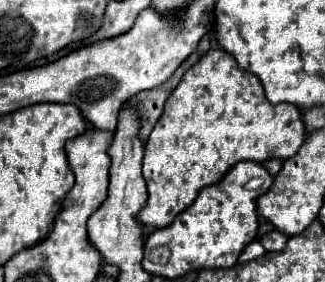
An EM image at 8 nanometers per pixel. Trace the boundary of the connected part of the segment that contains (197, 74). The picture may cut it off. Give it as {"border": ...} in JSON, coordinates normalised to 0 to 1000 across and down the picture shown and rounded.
{"border":[[[649,174],[563,266],[446,507],[440,628],[458,706],[415,777],[446,805],[514,805],[600,713],[612,670],[680,642],[723,578],[889,564],[932,493],[938,443],[908,372],[828,365],[785,266],[742,252],[698,181]]]}

